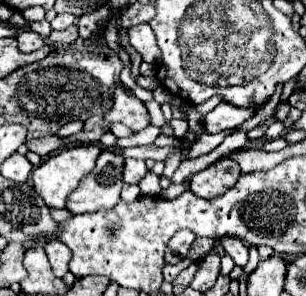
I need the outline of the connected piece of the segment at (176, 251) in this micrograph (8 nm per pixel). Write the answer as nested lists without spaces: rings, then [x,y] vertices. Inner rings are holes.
[[[180,230],[178,234],[174,234],[174,238],[170,238],[166,254],[164,254],[166,264],[178,264],[186,256],[186,252],[188,252],[190,244],[194,242],[194,238],[196,236],[190,230]]]

